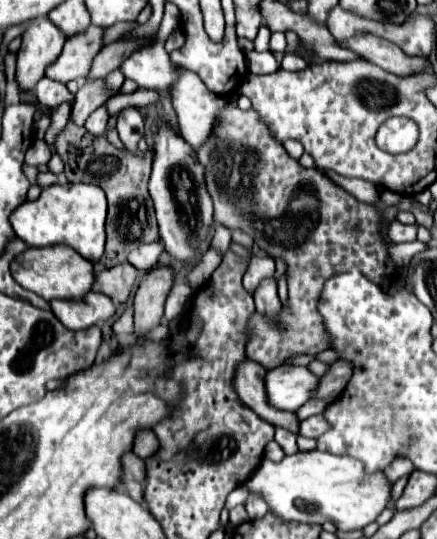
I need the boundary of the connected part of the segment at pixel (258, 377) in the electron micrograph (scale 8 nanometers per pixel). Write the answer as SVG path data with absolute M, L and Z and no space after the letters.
M244 358L236 366L236 374L232 378L232 386L240 400L254 410L260 418L268 420L274 426L284 426L292 432L298 432L298 422L292 412L282 412L276 408L270 408L266 404L266 394L264 394L264 376L266 368L262 364L256 364L250 358Z

